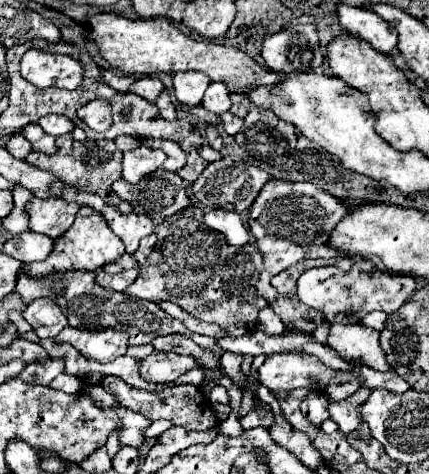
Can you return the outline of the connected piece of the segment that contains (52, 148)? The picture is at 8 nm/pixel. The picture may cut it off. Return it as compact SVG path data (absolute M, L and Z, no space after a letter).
M29 123L27 127L23 127L23 137L31 143L33 151L37 153L45 153L45 155L55 155L57 153L57 145L55 145L55 137L47 135L37 123Z

